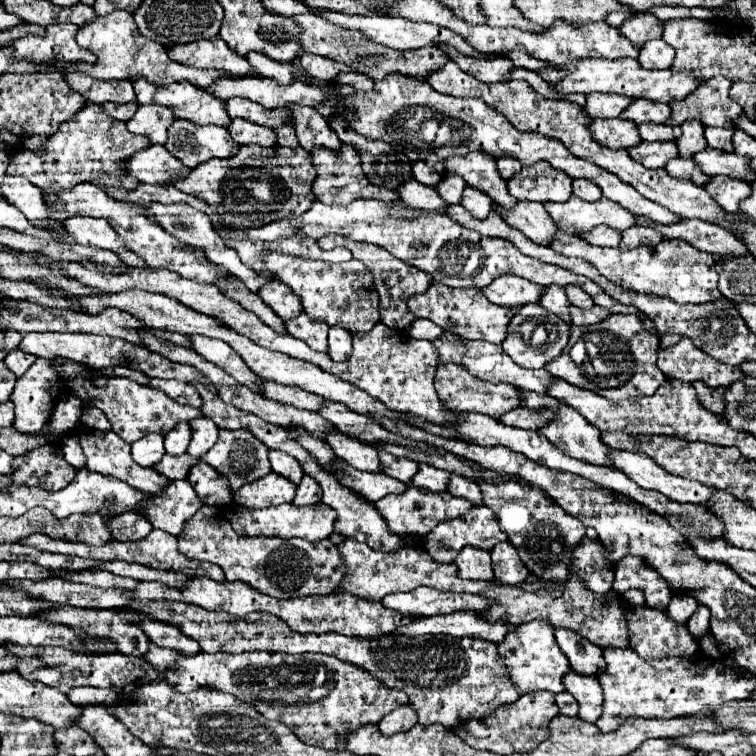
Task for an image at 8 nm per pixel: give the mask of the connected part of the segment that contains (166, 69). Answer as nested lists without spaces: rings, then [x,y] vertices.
[[[113,10],[107,16],[97,16],[95,22],[89,22],[87,26],[77,30],[75,40],[79,46],[93,52],[97,56],[97,62],[95,64],[67,62],[67,66],[63,66],[63,74],[81,72],[81,74],[91,74],[93,78],[99,80],[131,80],[131,82],[143,76],[147,78],[147,82],[155,86],[167,86],[171,82],[191,82],[197,88],[209,88],[219,78],[231,76],[231,74],[223,74],[221,70],[197,70],[169,60],[167,50],[159,42],[151,42],[149,38],[143,38],[143,34],[139,34],[133,16],[127,14],[125,10]]]

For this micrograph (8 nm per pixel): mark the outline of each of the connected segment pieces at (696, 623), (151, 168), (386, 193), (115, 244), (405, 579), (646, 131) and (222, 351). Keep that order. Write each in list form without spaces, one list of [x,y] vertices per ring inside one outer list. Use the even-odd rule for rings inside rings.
[[[699,604],[695,614],[687,620],[687,628],[689,628],[691,636],[697,638],[697,640],[709,630],[709,610],[707,610],[707,606]]]
[[[149,146],[147,150],[137,152],[133,158],[125,162],[127,174],[139,178],[139,182],[145,184],[159,184],[167,186],[171,184],[173,176],[187,176],[189,168],[183,166],[179,160],[175,160],[165,146]]]
[[[343,144],[339,154],[325,150],[325,148],[321,148],[321,150],[315,148],[311,154],[313,154],[315,170],[317,170],[317,178],[313,182],[313,194],[319,202],[323,202],[323,204],[349,204],[357,198],[375,198],[375,200],[383,200],[383,202],[399,200],[399,194],[395,190],[373,186],[365,178],[365,174],[361,172],[361,158],[353,146]]]
[[[73,216],[73,218],[69,218],[63,224],[65,224],[67,232],[71,232],[71,236],[79,244],[83,244],[83,246],[95,246],[95,248],[101,248],[101,250],[111,250],[129,268],[151,270],[151,268],[145,266],[143,258],[139,258],[137,254],[131,254],[131,250],[127,250],[123,246],[123,240],[115,234],[115,230],[105,220],[87,218],[87,216]]]
[[[347,540],[339,544],[339,552],[347,564],[347,576],[341,582],[341,592],[351,592],[361,598],[369,600],[381,600],[387,594],[393,592],[409,592],[417,586],[431,586],[437,590],[451,590],[451,592],[467,592],[467,594],[481,594],[491,586],[491,582],[471,582],[457,576],[455,564],[441,564],[435,562],[425,550],[421,548],[403,548],[397,552],[377,552],[365,546],[363,542]]]
[[[647,122],[647,124],[639,124],[639,134],[645,142],[657,142],[657,140],[677,140],[679,134],[681,134],[681,128],[679,126],[669,126],[669,124],[653,124],[653,122]]]
[[[191,336],[191,342],[193,342],[195,352],[201,354],[207,362],[217,364],[229,376],[233,376],[239,384],[261,394],[259,386],[263,386],[263,378],[259,378],[255,372],[251,372],[251,368],[223,340],[213,340],[207,336]]]

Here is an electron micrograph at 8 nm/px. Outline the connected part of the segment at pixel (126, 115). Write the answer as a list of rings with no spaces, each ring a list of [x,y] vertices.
[[[105,102],[103,108],[105,108],[105,112],[109,116],[113,116],[113,118],[117,118],[121,122],[127,122],[127,120],[133,118],[133,114],[135,114],[135,110],[139,106],[137,104],[113,104],[113,102]]]

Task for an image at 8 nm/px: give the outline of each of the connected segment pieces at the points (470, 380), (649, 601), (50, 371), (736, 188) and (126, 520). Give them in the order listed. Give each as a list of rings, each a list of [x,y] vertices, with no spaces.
[[[453,362],[441,364],[437,368],[435,390],[437,390],[439,398],[443,398],[449,404],[449,410],[455,410],[455,412],[479,412],[479,414],[487,414],[487,416],[491,416],[495,420],[499,420],[509,410],[519,408],[519,402],[523,402],[523,398],[519,398],[519,394],[521,394],[519,388],[515,388],[511,384],[483,382],[483,380],[467,374],[467,370],[463,370],[463,366],[457,366]]]
[[[627,556],[623,562],[615,564],[613,590],[623,594],[629,588],[641,588],[645,592],[645,604],[657,610],[667,610],[669,600],[673,598],[667,582],[663,582],[663,578],[659,578],[651,566],[643,566],[643,558],[635,556]]]
[[[49,360],[37,362],[17,380],[9,400],[15,404],[13,426],[23,434],[37,434],[51,418],[55,400],[47,392],[47,384],[57,382],[57,372]]]
[[[719,176],[711,178],[705,190],[711,194],[711,198],[715,198],[715,202],[723,210],[731,214],[739,212],[739,202],[751,194],[751,186],[747,182],[735,182],[733,178],[719,178]]]
[[[123,512],[111,518],[111,536],[119,542],[133,542],[145,538],[153,530],[151,522],[137,512]]]

